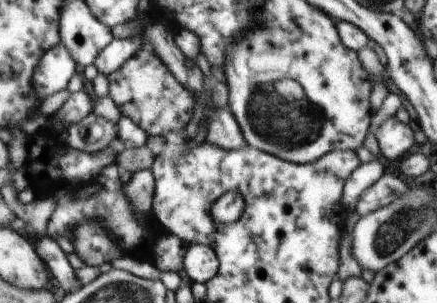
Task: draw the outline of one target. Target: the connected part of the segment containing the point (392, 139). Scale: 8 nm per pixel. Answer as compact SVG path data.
M396 116L389 117L381 127L375 130L382 159L396 164L405 158L414 145L413 131L409 125L397 121Z

